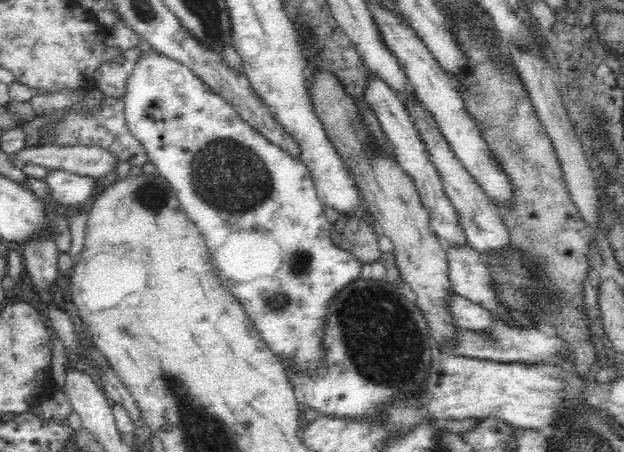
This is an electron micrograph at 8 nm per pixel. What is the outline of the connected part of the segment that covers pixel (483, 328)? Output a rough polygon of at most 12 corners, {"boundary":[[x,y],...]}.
{"boundary":[[454,292],[450,312],[460,329],[489,333],[493,315]]}

